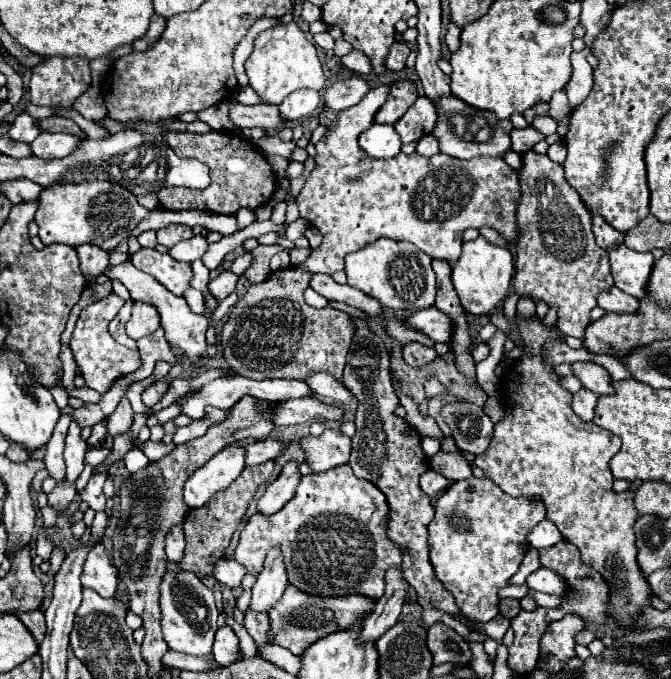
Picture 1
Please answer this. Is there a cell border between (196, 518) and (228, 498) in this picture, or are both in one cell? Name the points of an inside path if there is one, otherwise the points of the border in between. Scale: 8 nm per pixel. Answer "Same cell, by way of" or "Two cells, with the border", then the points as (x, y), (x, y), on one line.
Same cell, by way of (210, 516)

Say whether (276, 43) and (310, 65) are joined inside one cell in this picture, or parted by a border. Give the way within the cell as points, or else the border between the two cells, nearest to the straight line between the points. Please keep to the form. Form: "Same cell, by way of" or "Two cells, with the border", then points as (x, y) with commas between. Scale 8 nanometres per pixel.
Same cell, by way of (290, 58)

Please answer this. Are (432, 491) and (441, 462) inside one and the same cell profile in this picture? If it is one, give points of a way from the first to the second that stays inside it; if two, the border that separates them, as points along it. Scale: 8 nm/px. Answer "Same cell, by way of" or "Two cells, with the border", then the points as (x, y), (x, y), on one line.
Two cells, with the border (430, 468), (437, 471), (437, 473), (441, 473), (441, 475), (444, 475), (445, 477), (447, 477), (447, 479), (450, 479), (452, 482)

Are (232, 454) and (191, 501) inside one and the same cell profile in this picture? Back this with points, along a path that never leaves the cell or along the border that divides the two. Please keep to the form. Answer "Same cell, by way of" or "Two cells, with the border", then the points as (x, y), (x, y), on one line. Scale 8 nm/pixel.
Same cell, by way of (214, 477), (195, 502)

